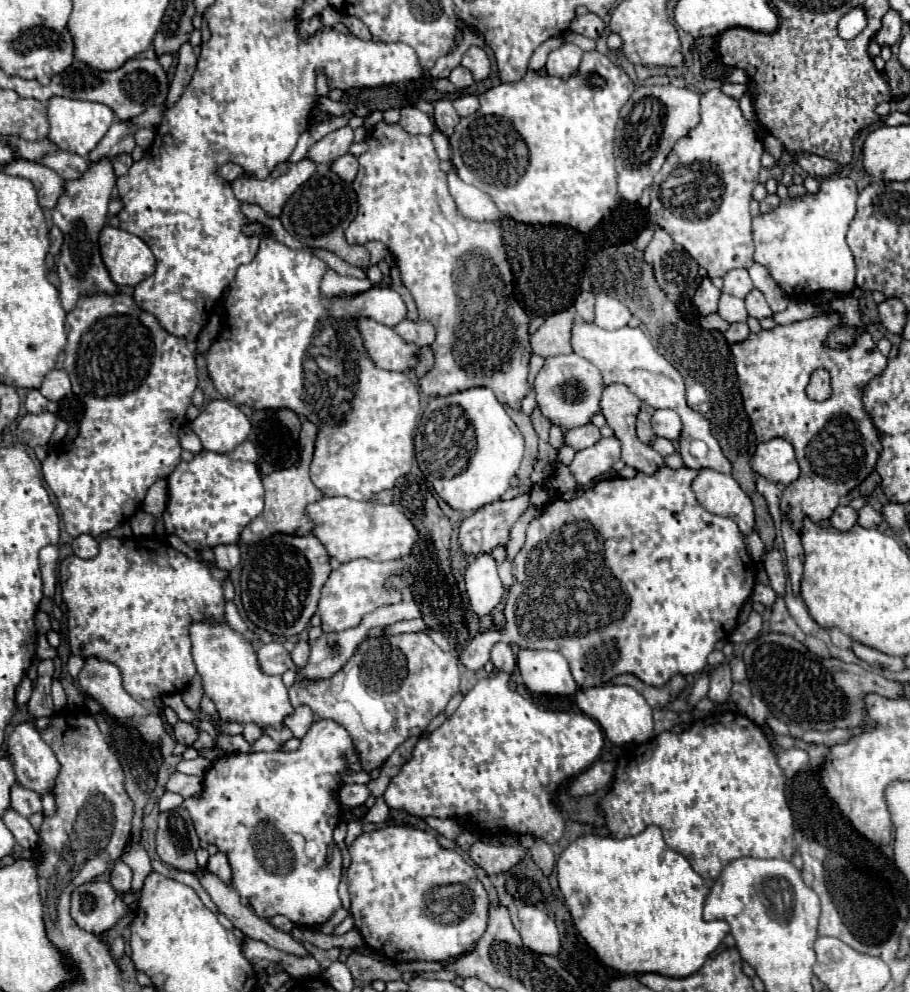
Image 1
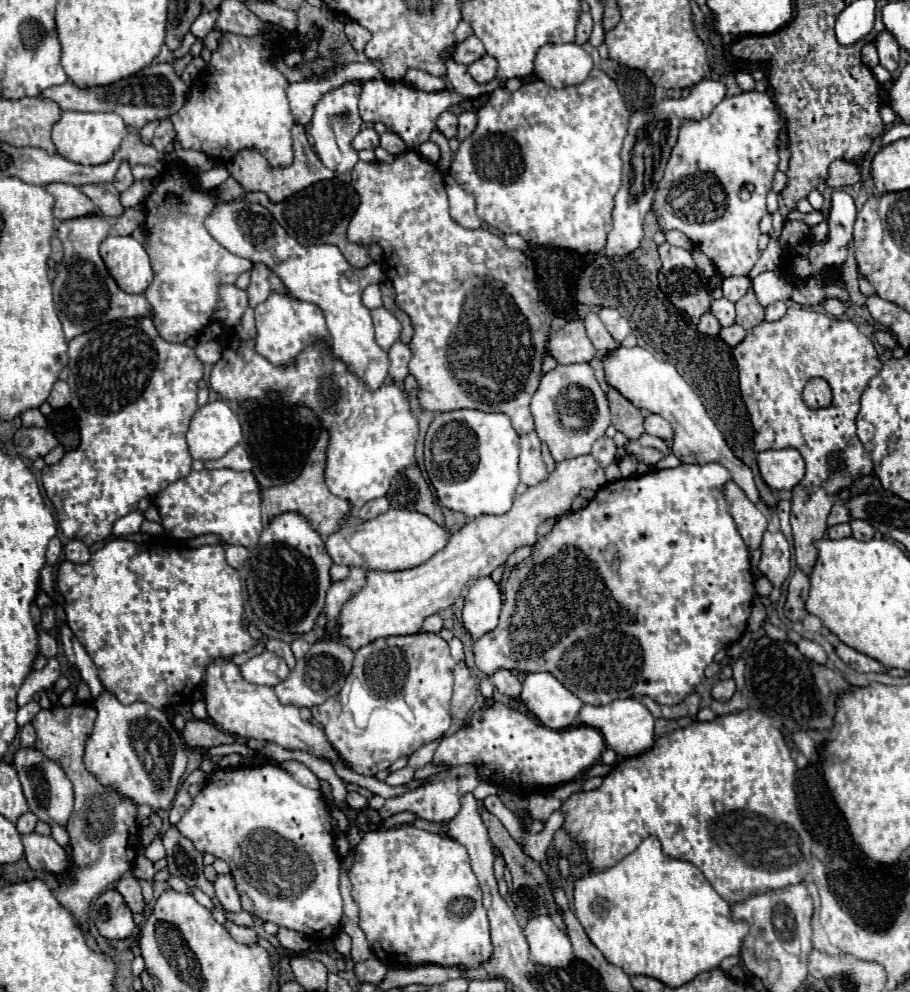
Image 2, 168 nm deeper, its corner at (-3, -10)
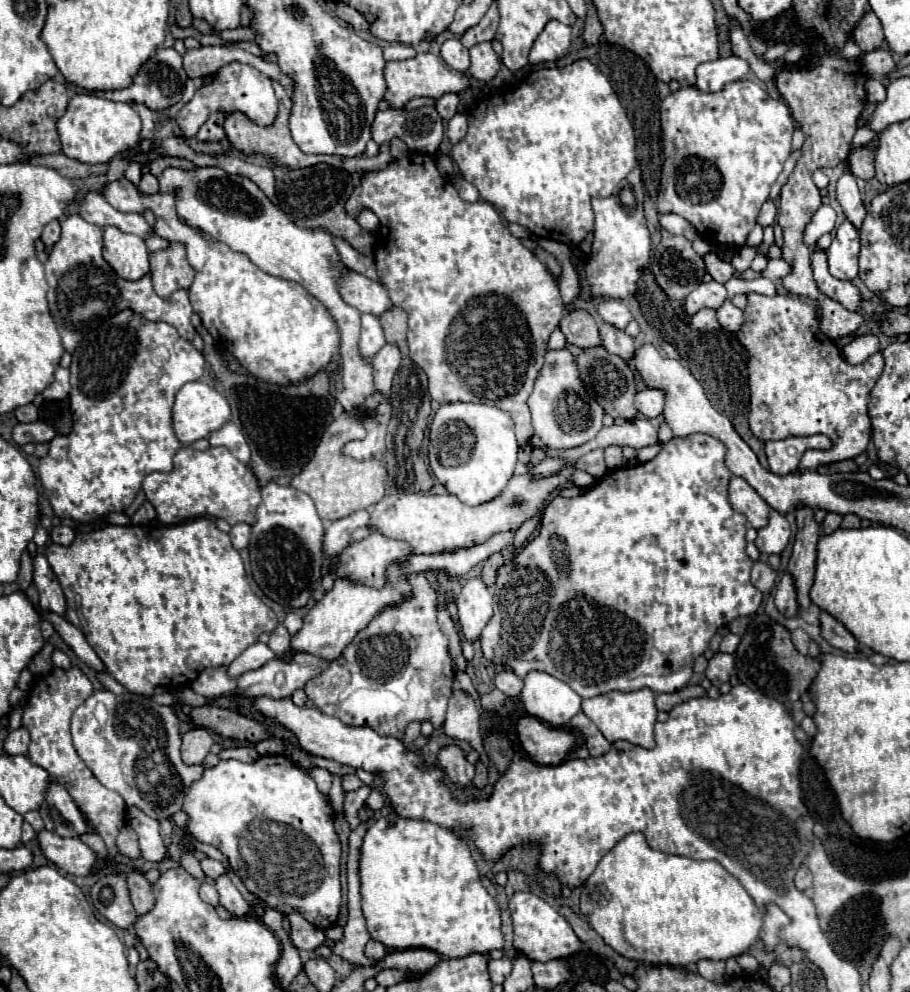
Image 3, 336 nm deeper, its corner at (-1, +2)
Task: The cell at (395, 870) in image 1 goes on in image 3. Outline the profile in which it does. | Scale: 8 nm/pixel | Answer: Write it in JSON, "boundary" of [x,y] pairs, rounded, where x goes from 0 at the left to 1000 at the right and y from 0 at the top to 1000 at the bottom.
{"boundary":[[[434,819],[410,829],[397,853],[397,903],[403,940],[410,948],[430,958],[469,956],[489,966],[504,966],[518,960],[540,960],[553,956],[551,923],[542,903],[531,895],[522,867],[513,849],[500,839],[467,827],[438,825]]]}

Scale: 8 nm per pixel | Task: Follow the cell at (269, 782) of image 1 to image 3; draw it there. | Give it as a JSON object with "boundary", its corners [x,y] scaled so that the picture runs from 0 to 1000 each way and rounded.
{"boundary":[[[309,760],[274,770],[243,766],[208,794],[201,817],[208,821],[205,837],[219,849],[241,855],[276,901],[311,921],[329,919],[355,938],[370,929],[375,849],[366,833],[368,819],[331,772]]]}

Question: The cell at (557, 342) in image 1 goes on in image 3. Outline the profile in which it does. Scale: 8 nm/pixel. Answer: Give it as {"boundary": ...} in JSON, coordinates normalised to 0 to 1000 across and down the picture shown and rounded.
{"boundary":[[[627,313],[616,323],[616,333],[623,345],[636,351],[649,351],[660,347],[658,327],[645,313]]]}

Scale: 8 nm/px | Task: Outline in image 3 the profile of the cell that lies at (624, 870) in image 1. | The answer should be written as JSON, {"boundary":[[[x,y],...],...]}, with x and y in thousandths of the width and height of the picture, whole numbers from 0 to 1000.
{"boundary":[[[696,839],[689,841],[687,845],[682,845],[656,871],[654,879],[645,885],[643,889],[643,899],[638,899],[638,921],[645,925],[645,929],[652,933],[652,938],[665,948],[667,954],[671,954],[678,962],[687,964],[687,966],[696,966],[702,970],[711,970],[711,972],[737,972],[737,974],[755,974],[755,972],[766,972],[768,968],[799,968],[799,966],[808,966],[812,962],[816,962],[819,958],[823,958],[832,948],[834,948],[834,938],[838,933],[838,921],[834,919],[834,915],[830,915],[830,909],[825,907],[825,903],[819,899],[819,895],[814,893],[814,889],[803,883],[788,867],[759,867],[753,863],[740,863],[740,861],[731,861],[724,857],[718,857],[711,849],[709,843],[704,839]]]}

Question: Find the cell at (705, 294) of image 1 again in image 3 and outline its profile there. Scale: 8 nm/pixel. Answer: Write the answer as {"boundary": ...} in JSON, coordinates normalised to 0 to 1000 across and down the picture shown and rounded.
{"boundary":[[[773,310],[768,313],[762,321],[759,321],[759,329],[768,335],[779,335],[779,333],[792,333],[792,327],[788,323],[786,313],[781,310]]]}

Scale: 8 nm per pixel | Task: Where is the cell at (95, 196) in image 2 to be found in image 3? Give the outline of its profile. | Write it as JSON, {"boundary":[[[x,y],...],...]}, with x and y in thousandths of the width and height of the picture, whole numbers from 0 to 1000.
{"boundary":[[[142,181],[122,183],[111,194],[131,214],[157,216],[166,212],[171,220],[168,229],[171,236],[203,248],[205,262],[214,272],[214,282],[208,288],[212,313],[221,319],[223,329],[234,339],[238,351],[254,355],[265,371],[276,375],[278,381],[315,389],[320,385],[342,381],[364,363],[373,349],[373,331],[357,306],[342,298],[331,286],[285,274],[271,258],[256,254],[249,246],[225,240],[201,226],[192,218],[192,202],[188,202],[188,197],[157,196]]]}

